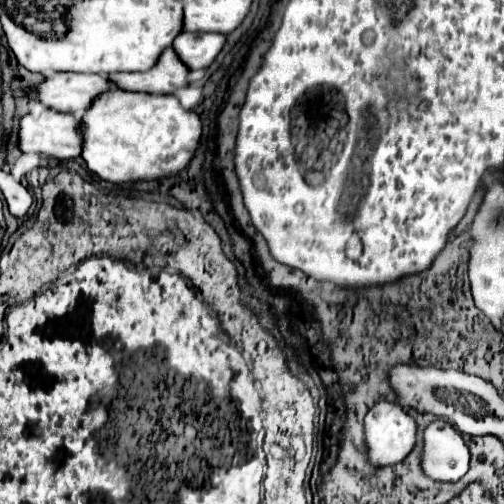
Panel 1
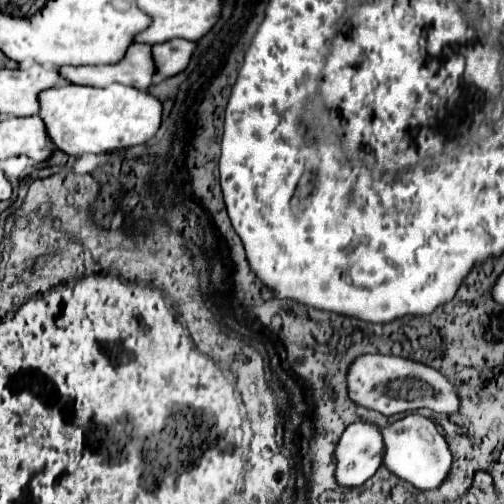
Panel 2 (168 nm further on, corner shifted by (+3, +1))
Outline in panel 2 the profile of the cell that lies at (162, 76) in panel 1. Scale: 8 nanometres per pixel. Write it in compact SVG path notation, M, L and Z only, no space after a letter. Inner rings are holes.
M131 44L117 64L99 66L61 66L57 68L63 80L83 86L107 86L113 82L147 90L155 76L149 44Z

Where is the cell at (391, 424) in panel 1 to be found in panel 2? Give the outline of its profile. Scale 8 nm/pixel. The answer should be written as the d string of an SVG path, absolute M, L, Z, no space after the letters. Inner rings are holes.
M375 424L347 426L335 446L335 482L343 488L361 486L381 466L379 456L383 456L383 442Z

